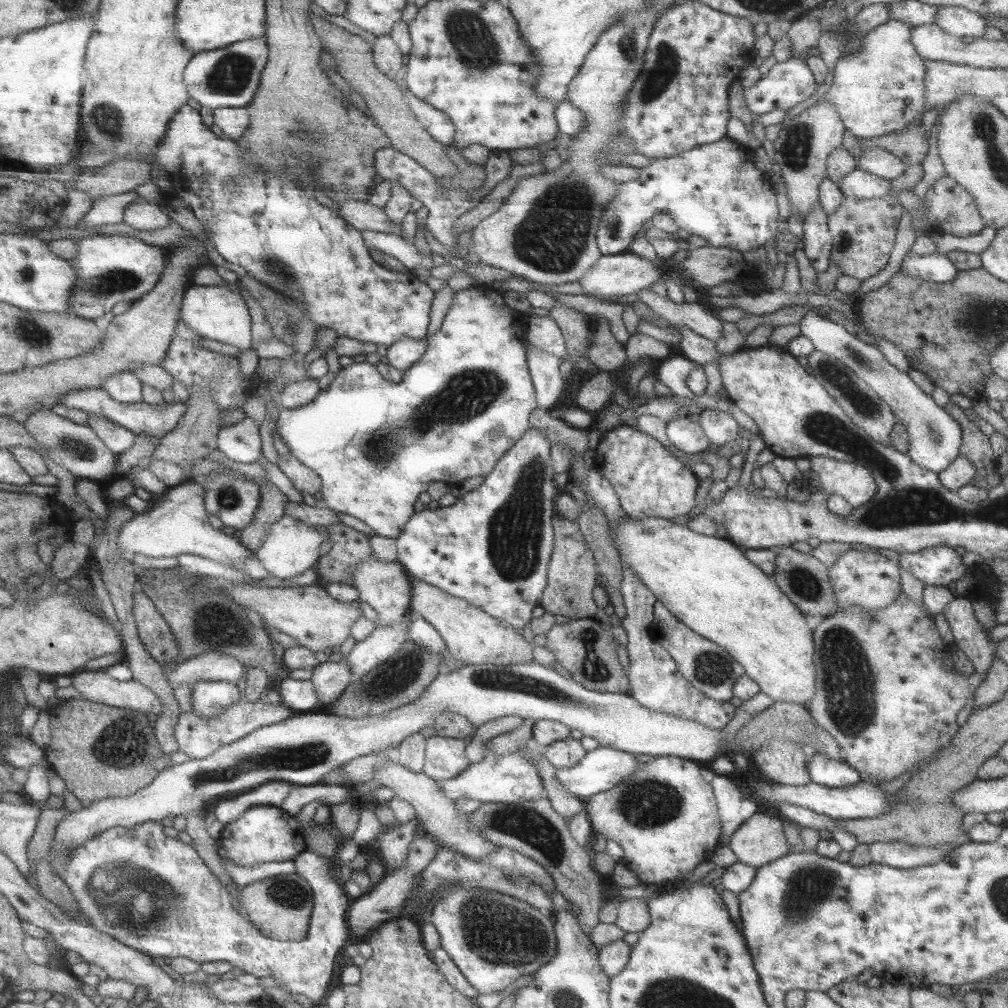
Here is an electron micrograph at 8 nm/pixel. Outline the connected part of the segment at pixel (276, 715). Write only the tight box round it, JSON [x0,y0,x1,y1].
[175,701,294,760]

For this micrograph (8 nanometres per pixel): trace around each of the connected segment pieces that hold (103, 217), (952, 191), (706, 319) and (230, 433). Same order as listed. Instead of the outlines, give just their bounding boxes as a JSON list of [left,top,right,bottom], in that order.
[[82,191,139,225],[924,173,985,238],[637,289,722,343],[218,416,263,467]]

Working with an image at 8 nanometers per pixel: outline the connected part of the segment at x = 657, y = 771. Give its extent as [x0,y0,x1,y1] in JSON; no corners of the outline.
[584,756,721,886]

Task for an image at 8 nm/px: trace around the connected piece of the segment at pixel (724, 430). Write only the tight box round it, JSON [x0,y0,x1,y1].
[697,409,738,447]

